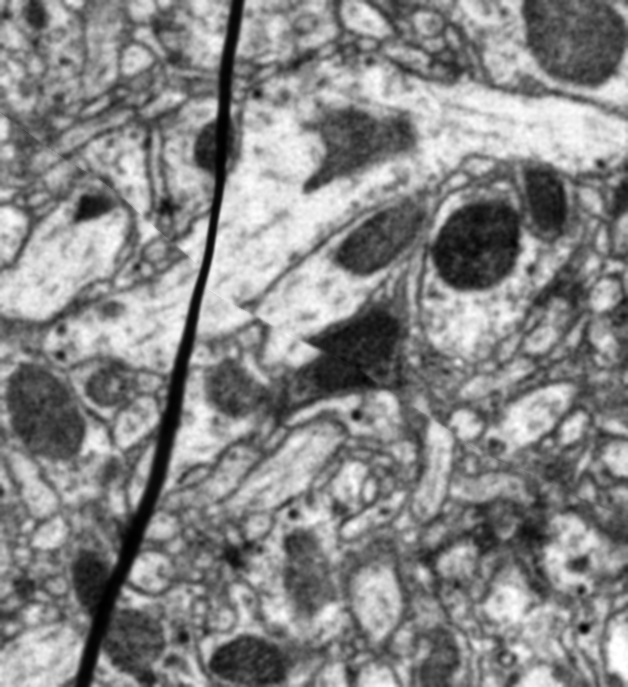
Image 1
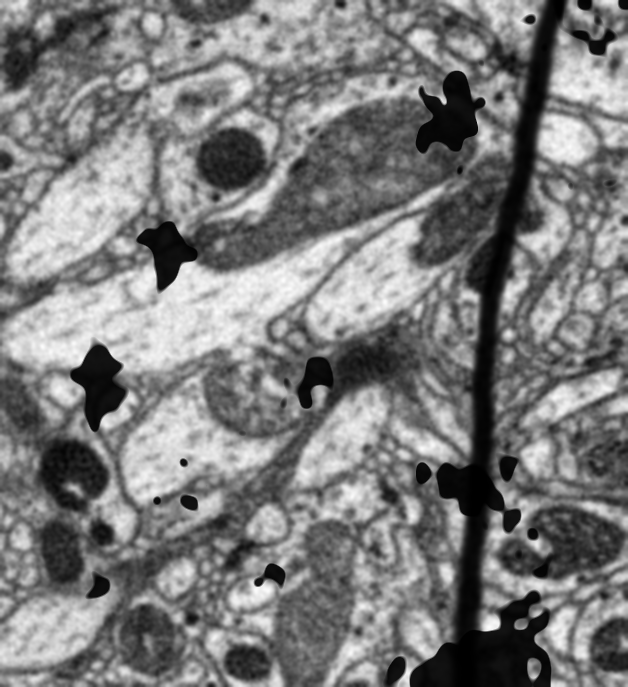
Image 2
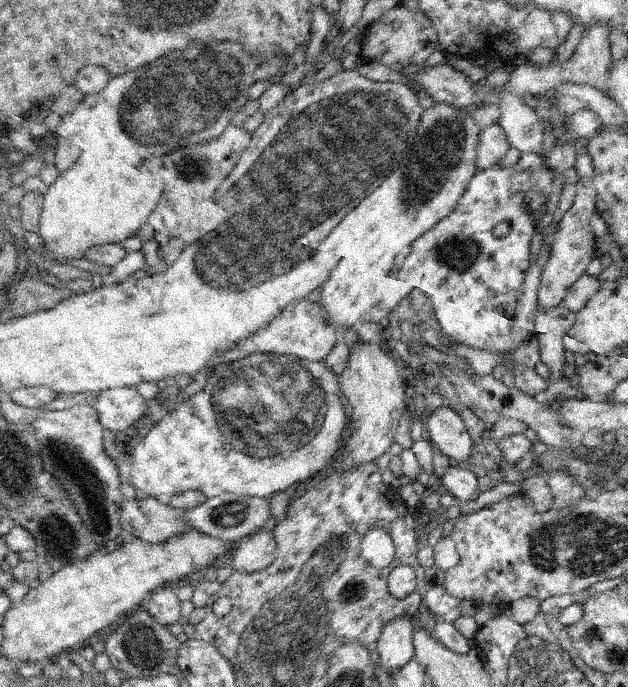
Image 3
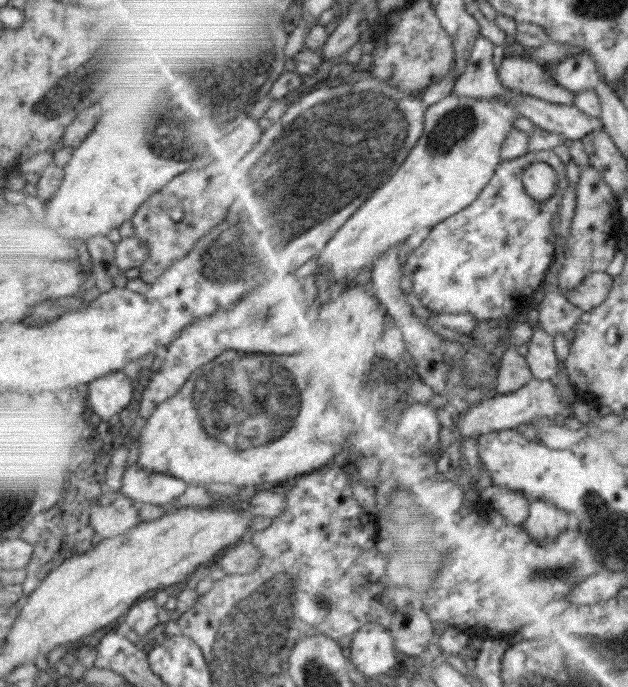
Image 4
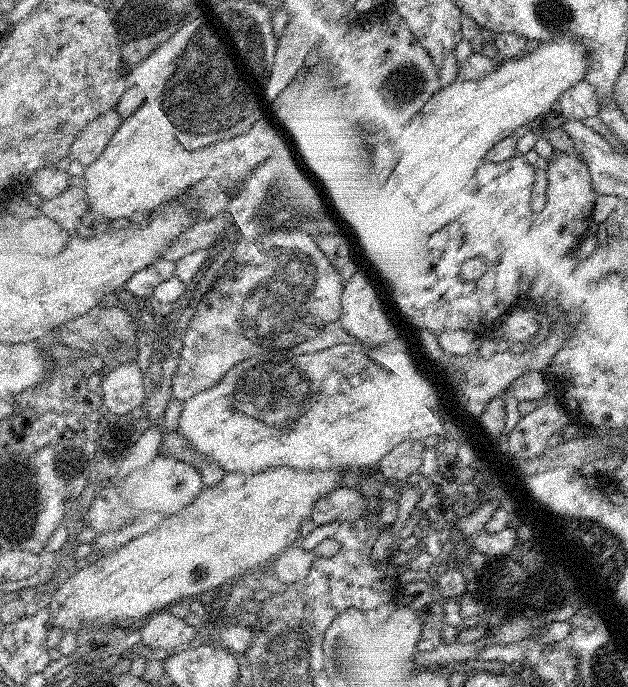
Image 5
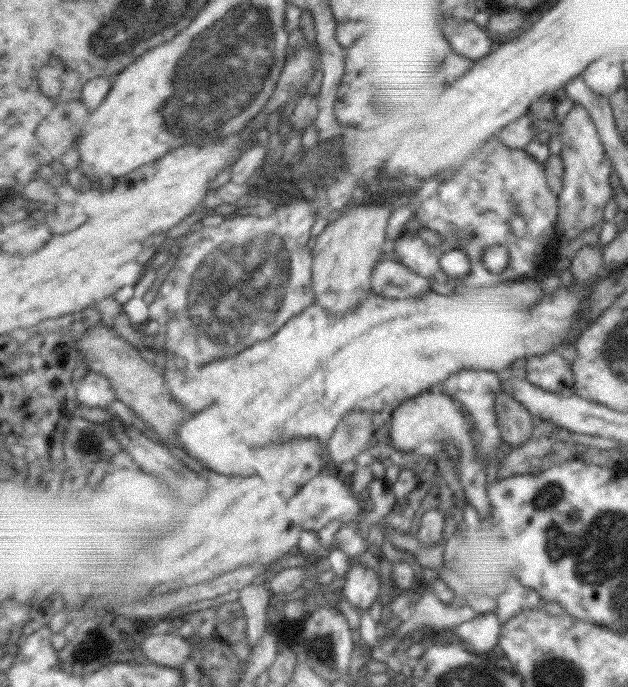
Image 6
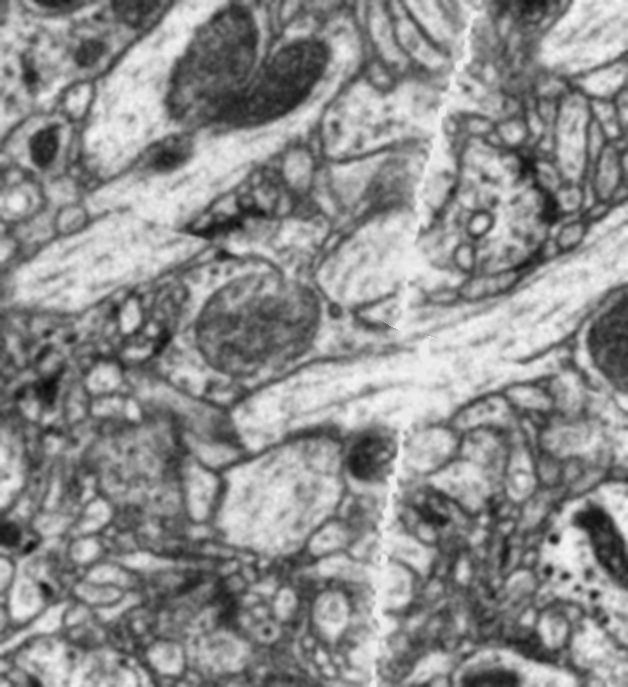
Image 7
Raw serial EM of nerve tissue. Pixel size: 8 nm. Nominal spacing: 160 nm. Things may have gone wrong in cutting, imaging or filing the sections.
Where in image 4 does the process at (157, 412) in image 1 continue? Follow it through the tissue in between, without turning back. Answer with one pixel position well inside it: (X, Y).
(109, 396)

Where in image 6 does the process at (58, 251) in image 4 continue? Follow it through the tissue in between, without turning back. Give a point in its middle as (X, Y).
(29, 237)

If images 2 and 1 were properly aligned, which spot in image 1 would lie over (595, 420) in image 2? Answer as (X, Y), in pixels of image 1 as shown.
(606, 417)

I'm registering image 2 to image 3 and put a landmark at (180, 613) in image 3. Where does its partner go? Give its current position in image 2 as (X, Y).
(190, 599)

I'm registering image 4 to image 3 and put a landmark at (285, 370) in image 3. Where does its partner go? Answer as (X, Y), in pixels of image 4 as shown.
(264, 367)

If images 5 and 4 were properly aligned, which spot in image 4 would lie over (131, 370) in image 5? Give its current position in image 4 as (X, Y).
(111, 370)

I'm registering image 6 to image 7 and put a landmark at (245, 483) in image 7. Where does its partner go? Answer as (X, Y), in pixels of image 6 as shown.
(250, 492)

